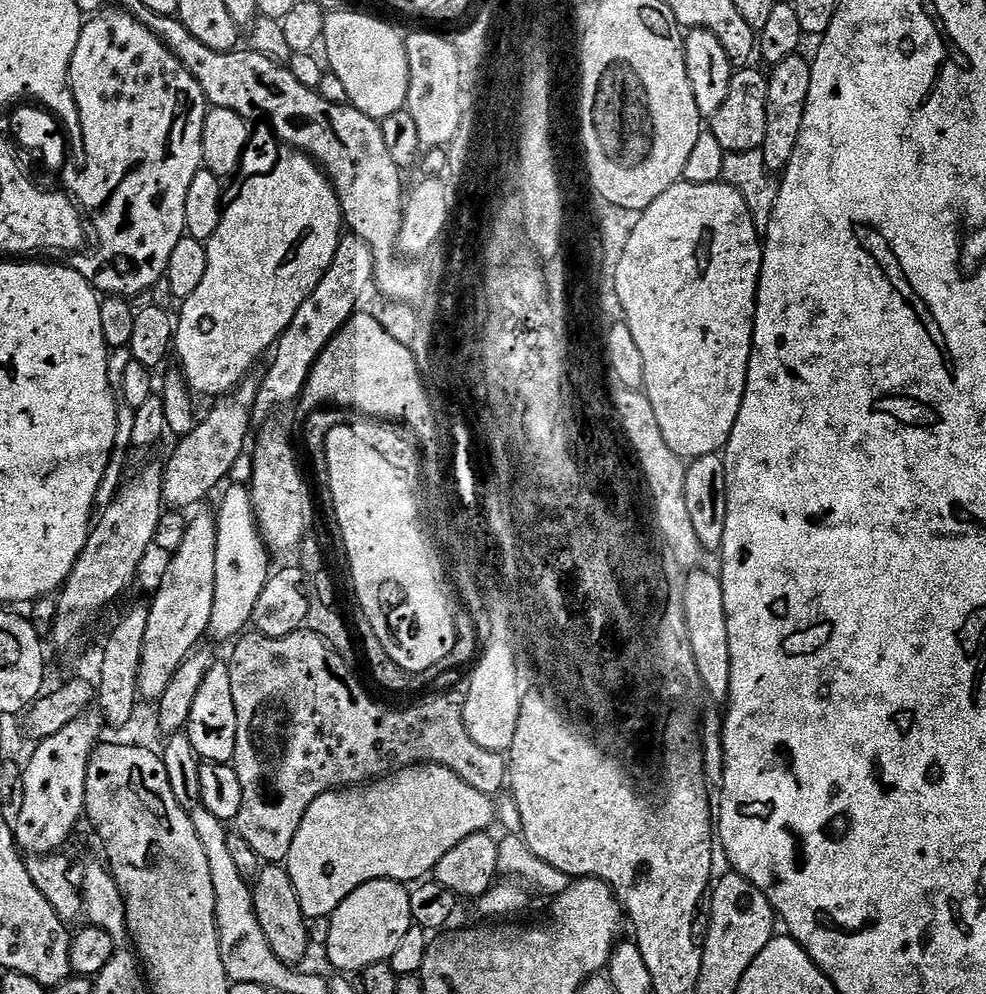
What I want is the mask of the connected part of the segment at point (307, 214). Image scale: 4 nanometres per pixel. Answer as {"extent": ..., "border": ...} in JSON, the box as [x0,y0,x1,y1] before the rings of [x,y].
{"extent":[174,146,342,397],"border":[[[287,146],[276,147],[280,148],[274,149],[268,156],[269,162],[272,163],[272,169],[270,169],[269,172],[252,172],[252,168],[248,165],[248,162],[241,163],[239,175],[237,175],[234,180],[234,183],[236,183],[236,197],[234,197],[229,204],[227,201],[226,207],[223,209],[220,217],[218,230],[206,241],[206,247],[208,249],[206,278],[202,278],[202,286],[198,286],[198,290],[194,290],[194,294],[190,294],[187,300],[179,305],[180,320],[178,316],[174,324],[174,356],[180,359],[178,368],[183,375],[184,383],[192,389],[197,397],[227,397],[229,394],[235,393],[243,380],[249,379],[251,372],[248,371],[250,371],[264,355],[265,359],[265,357],[273,351],[276,341],[283,336],[286,329],[290,326],[290,322],[294,318],[298,306],[302,306],[302,302],[306,302],[306,298],[314,290],[314,286],[318,286],[318,282],[324,277],[324,272],[330,266],[330,262],[334,258],[334,254],[338,250],[342,239],[342,217],[339,203],[331,202],[332,204],[320,204],[323,200],[329,199],[331,201],[334,196],[334,189],[328,177],[324,175],[316,161],[303,151],[293,150]]]}

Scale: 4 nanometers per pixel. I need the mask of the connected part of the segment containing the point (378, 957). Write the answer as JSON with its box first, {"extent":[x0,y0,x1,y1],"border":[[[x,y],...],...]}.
{"extent":[327,880,414,974],"border":[[[375,880],[358,886],[358,890],[354,890],[354,894],[350,894],[350,898],[346,898],[342,902],[342,906],[338,906],[338,910],[332,912],[327,921],[327,924],[329,923],[328,960],[340,971],[337,973],[359,974],[365,968],[391,961],[394,950],[398,950],[398,946],[402,946],[402,938],[406,938],[406,934],[414,926],[410,910],[411,897],[411,891],[401,881]]]}

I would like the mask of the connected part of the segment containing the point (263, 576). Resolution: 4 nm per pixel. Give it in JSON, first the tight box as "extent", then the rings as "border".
{"extent":[207,484,270,641],"border":[[[236,484],[233,488],[223,489],[220,509],[214,512],[216,517],[216,561],[214,562],[214,610],[210,614],[210,626],[207,635],[216,640],[235,641],[251,625],[254,605],[266,586],[270,575],[268,556],[270,549],[256,518],[256,508],[252,504],[252,494],[247,487]]]}

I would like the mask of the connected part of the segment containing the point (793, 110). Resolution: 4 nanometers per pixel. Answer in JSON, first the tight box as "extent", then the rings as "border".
{"extent":[762,54,812,174],"border":[[[797,54],[786,58],[782,63],[775,65],[767,73],[768,77],[768,93],[766,94],[766,138],[764,139],[764,147],[762,149],[765,158],[765,166],[768,168],[769,173],[772,174],[783,174],[788,169],[788,163],[790,158],[794,158],[794,150],[798,146],[798,134],[802,134],[802,118],[806,114],[806,102],[808,101],[808,95],[810,94],[810,78],[812,77],[812,66],[811,63],[806,59],[803,60],[803,55]]]}

